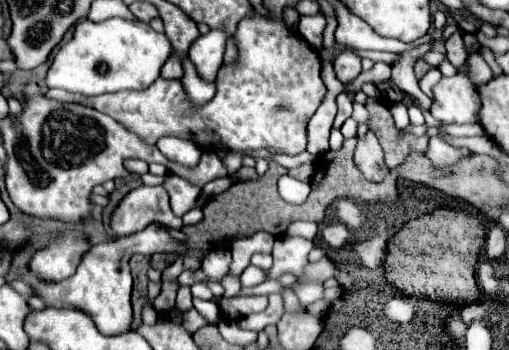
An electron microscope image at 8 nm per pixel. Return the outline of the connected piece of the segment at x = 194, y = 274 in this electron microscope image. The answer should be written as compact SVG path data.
M196 269L196 271L184 271L180 277L178 277L178 283L180 283L180 287L184 287L184 285L194 285L194 283L200 283L202 279L206 279L206 275L200 271L200 269Z

